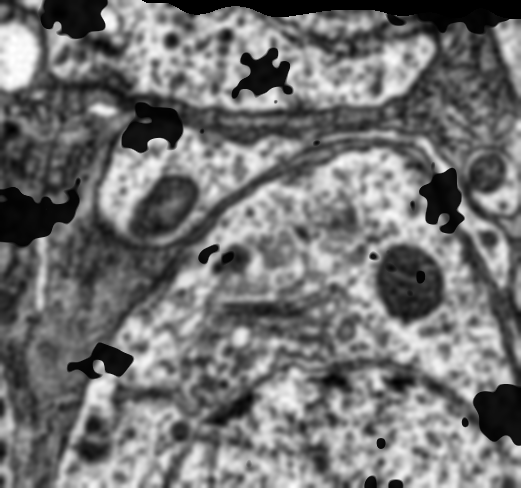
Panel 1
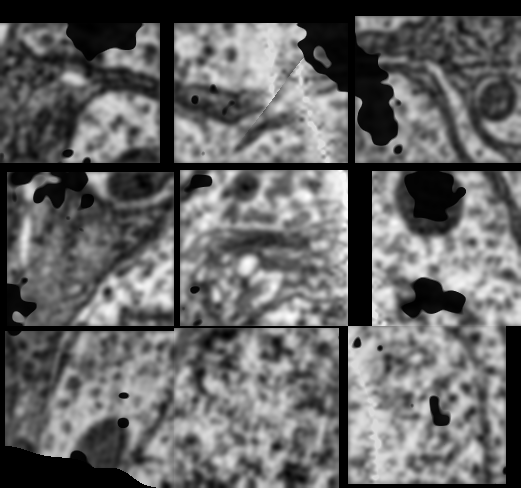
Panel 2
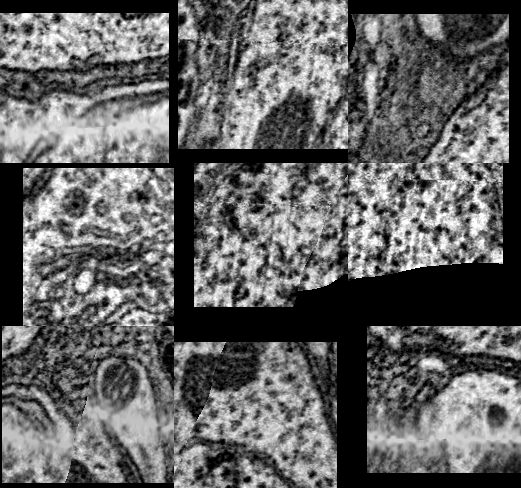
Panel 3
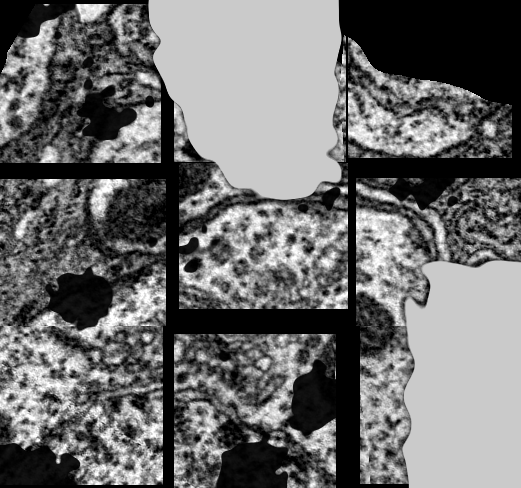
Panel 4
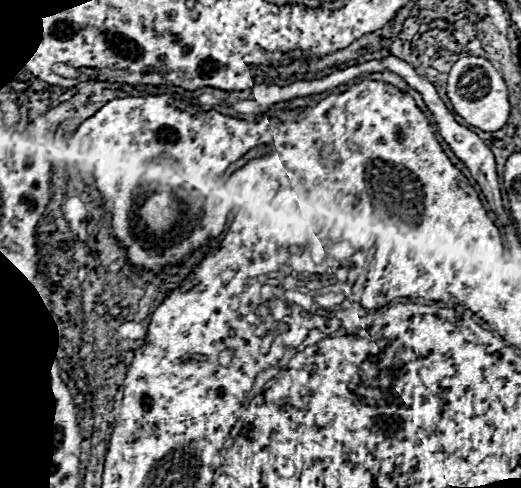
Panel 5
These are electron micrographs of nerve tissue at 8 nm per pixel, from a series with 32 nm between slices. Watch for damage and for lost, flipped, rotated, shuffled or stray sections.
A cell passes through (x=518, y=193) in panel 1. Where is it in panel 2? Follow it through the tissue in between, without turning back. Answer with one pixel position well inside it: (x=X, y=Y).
(x=503, y=108)

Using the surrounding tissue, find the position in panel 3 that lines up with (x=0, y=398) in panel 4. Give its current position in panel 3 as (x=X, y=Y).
(x=287, y=72)

